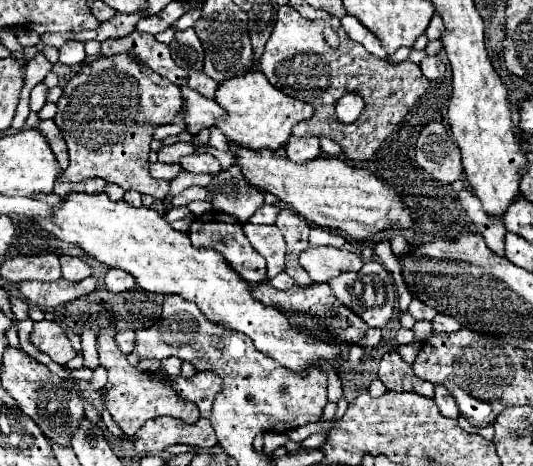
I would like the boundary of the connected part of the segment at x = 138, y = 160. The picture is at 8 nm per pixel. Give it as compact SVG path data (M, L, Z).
M114 54L112 58L98 56L90 64L82 64L80 72L68 80L64 86L62 98L56 102L58 112L54 116L56 126L62 130L62 136L68 144L70 152L70 166L62 170L58 180L66 182L80 182L86 178L102 178L106 182L114 182L124 190L138 190L142 194L150 194L154 198L166 198L170 192L168 180L156 180L150 176L150 142L154 138L154 130L158 126L170 124L182 106L182 94L176 84L162 78L148 66L142 66L138 58L134 60L132 54Z

